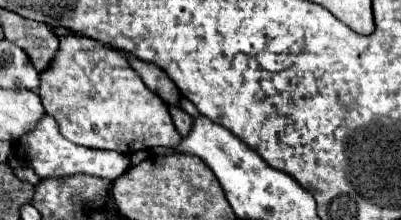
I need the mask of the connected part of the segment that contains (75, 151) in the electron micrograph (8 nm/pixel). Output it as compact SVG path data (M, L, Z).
M43 114L43 118L33 126L29 132L25 132L17 142L18 149L25 152L27 164L33 168L33 172L39 176L39 180L45 178L63 178L63 176L73 176L73 174L85 174L85 176L95 176L103 178L107 182L113 182L117 176L121 176L131 160L129 156L115 152L115 150L93 150L85 146L77 146L69 142L67 138L61 136L59 126L55 124L55 118L51 114Z

